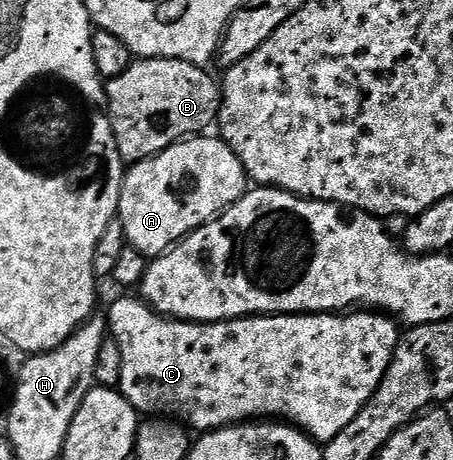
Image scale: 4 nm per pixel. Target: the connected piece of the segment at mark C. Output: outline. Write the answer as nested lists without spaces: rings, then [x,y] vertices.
[[[135,296],[117,299],[105,317],[110,337],[121,348],[118,389],[140,415],[173,418],[192,431],[199,430],[195,432],[252,420],[286,420],[320,444],[331,442],[365,408],[381,384],[401,337],[400,323],[383,312],[268,314],[227,322],[184,322],[158,314],[142,297]]]

